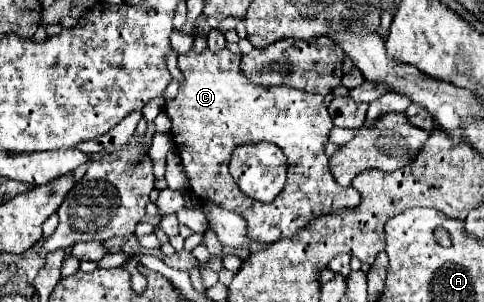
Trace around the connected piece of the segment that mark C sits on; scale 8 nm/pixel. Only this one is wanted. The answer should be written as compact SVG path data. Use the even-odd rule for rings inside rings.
M228 48L222 52L212 54L210 50L198 54L194 50L178 56L178 68L186 76L186 82L180 86L180 92L174 100L166 104L166 112L172 120L172 138L176 144L176 150L182 158L182 168L186 178L190 180L190 192L198 198L200 204L214 202L220 208L232 210L240 214L248 222L248 232L252 238L258 238L262 242L276 242L280 238L290 238L298 230L306 228L312 220L318 216L328 216L338 210L352 210L360 204L360 194L354 188L342 188L330 174L328 168L328 156L324 154L324 148L328 144L330 130L334 128L332 118L326 110L324 98L318 94L306 94L294 88L260 88L254 86L242 76L240 68L240 54L232 54ZM256 142L270 142L276 144L284 156L288 158L288 178L284 190L268 204L256 202L254 198L246 196L238 184L232 180L228 172L228 164L232 158L234 148L242 144L256 144Z

